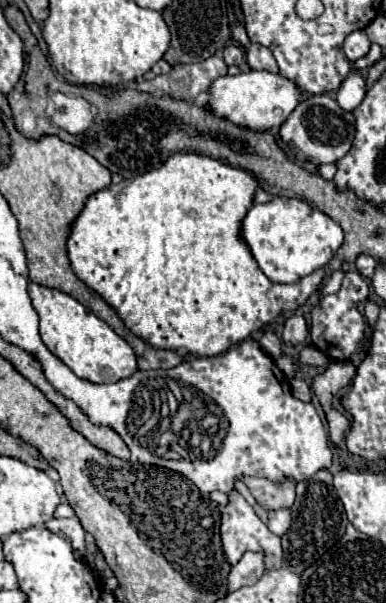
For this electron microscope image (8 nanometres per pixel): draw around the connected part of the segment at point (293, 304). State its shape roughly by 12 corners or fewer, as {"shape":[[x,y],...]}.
{"shape":[[212,157],[88,197],[68,257],[152,347],[212,357],[324,271],[262,273]]}

